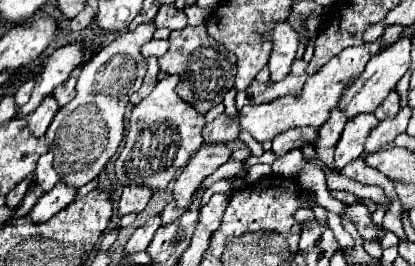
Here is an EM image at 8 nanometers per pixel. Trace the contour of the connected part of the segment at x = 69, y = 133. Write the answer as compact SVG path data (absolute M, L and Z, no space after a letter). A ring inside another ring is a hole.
M152 21L142 23L132 33L122 33L116 37L82 65L76 85L76 99L56 113L46 133L50 149L38 159L38 167L34 171L36 183L44 191L50 191L56 183L82 187L96 179L116 155L124 139L126 105L130 103L130 95L140 89L146 73L146 61L140 47L152 39L154 31L156 27ZM122 55L134 61L122 61Z

